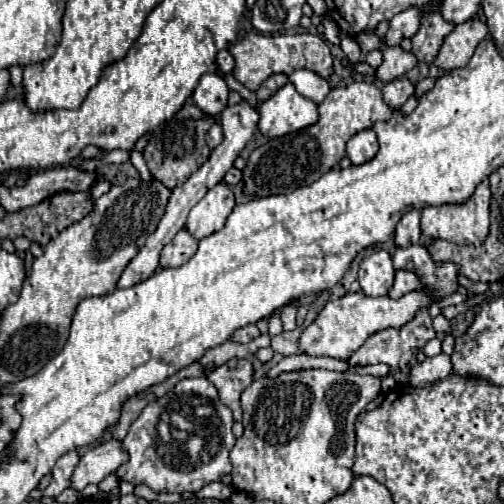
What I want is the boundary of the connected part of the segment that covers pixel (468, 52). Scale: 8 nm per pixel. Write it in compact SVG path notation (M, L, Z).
M478 17L460 23L454 27L454 31L444 39L434 65L444 71L452 71L456 67L466 67L470 57L474 55L480 41L488 37L488 27Z

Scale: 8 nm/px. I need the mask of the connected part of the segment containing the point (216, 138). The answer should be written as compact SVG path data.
M214 123L210 127L210 131L206 133L206 143L208 143L210 149L214 149L220 141L222 141L222 127L220 127L220 123Z

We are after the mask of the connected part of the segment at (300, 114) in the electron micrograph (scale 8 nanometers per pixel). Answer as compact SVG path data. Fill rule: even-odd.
M286 83L264 101L258 113L258 129L270 139L306 129L318 121L318 105L300 95L292 83Z

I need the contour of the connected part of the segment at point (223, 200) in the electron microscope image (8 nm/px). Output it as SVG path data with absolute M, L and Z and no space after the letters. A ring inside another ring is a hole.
M220 181L192 207L188 221L186 221L186 229L196 239L204 239L224 227L234 205L236 201L234 201L232 189Z

